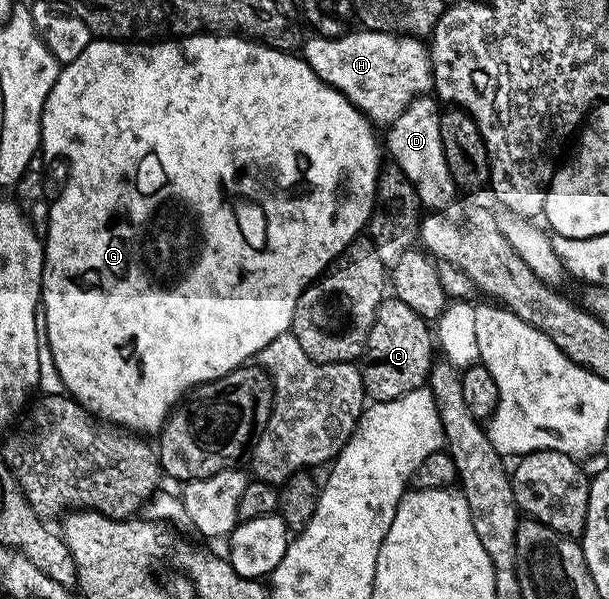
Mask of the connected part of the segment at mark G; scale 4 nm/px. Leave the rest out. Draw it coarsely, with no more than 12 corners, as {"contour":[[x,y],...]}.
{"contour":[[241,35],[58,72],[39,308],[157,435],[290,332],[383,149]]}

